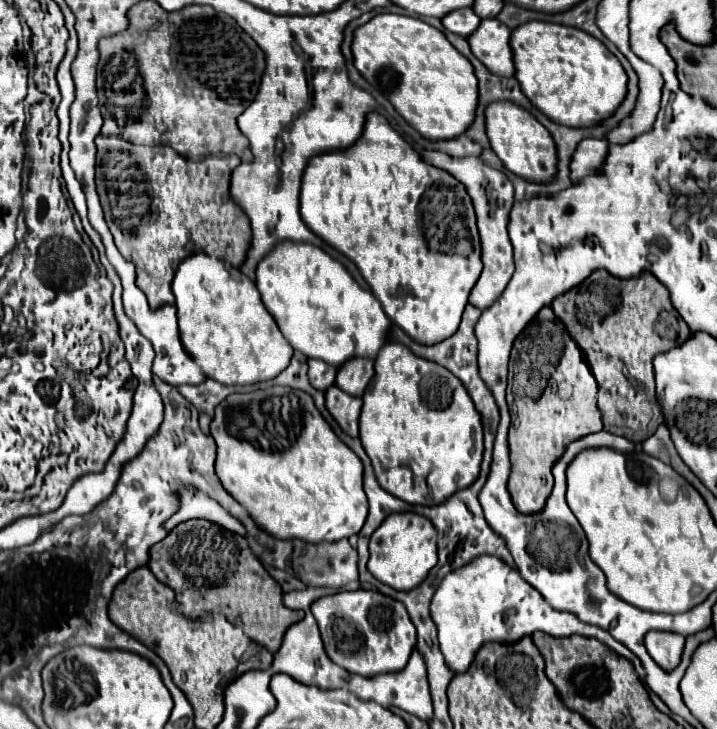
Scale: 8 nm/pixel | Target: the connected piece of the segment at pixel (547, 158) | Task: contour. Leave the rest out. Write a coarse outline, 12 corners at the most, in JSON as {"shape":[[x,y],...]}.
{"shape":[[514,102],[488,104],[486,134],[512,174],[548,182],[556,146]]}

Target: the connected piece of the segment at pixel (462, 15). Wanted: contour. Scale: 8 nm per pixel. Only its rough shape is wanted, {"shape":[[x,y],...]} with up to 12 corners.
{"shape":[[472,8],[448,12],[442,18],[446,30],[466,38],[480,18]]}

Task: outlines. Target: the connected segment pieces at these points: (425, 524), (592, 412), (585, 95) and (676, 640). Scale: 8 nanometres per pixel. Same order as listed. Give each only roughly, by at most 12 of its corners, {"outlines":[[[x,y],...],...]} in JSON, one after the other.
{"outlines":[[[390,514],[370,538],[368,570],[394,590],[436,566],[436,528]],[[544,306],[512,348],[508,492],[544,508],[566,446],[602,430],[596,378]],[[532,20],[514,78],[550,120],[596,126],[628,76],[588,32]],[[650,630],[644,644],[654,662],[672,670],[680,664],[684,636]]]}

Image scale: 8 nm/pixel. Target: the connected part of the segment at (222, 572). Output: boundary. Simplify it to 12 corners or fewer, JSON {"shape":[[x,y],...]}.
{"shape":[[180,522],[148,568],[184,616],[240,610],[244,634],[276,652],[304,618],[246,538]]}

